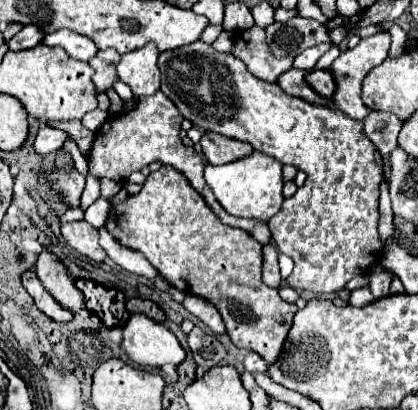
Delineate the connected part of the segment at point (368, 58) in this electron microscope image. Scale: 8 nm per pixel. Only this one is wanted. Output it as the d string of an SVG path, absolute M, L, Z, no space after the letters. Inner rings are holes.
M378 32L374 36L368 36L368 38L362 38L358 42L358 46L342 52L330 66L332 70L332 76L334 76L334 82L336 82L336 92L332 96L332 102L336 106L336 110L344 112L346 116L354 118L354 120L362 120L368 116L368 108L364 106L362 98L360 98L360 84L364 80L364 76L374 68L378 66L386 56L388 56L388 48L390 48L390 34L388 32Z

